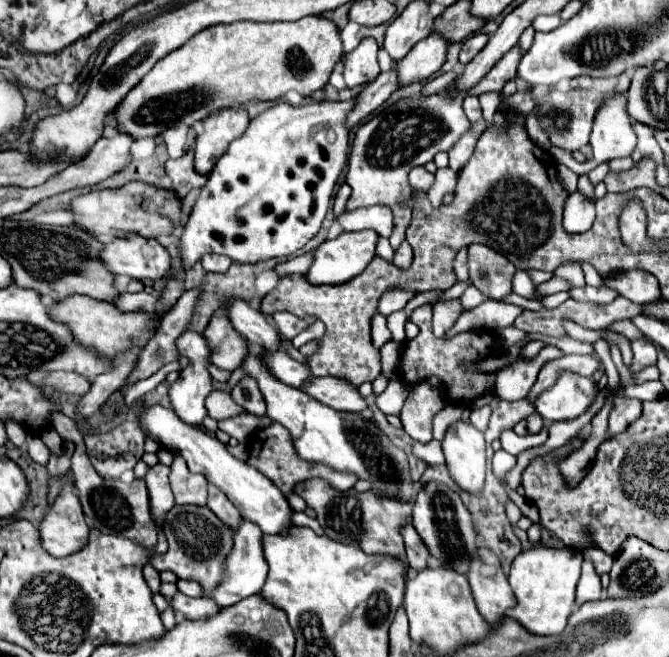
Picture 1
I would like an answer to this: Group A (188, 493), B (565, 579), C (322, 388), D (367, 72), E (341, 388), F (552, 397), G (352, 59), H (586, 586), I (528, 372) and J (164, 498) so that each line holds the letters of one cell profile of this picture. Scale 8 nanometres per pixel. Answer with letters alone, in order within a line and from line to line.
A
B
C E
D G
F
H
I
J

